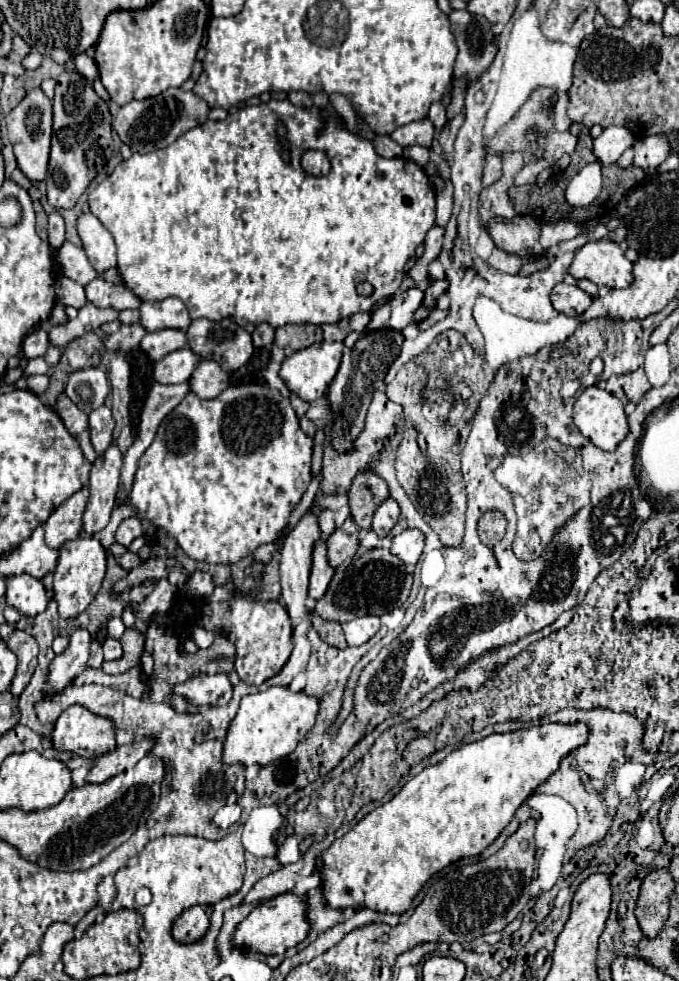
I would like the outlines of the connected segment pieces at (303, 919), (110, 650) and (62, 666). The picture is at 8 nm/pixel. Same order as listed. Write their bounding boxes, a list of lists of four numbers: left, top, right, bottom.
[[234,893,310,955],[102,637,123,661],[42,629,90,695]]

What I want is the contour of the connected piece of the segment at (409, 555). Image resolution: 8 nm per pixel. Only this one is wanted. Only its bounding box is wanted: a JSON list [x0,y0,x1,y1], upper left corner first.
[390,529,426,565]

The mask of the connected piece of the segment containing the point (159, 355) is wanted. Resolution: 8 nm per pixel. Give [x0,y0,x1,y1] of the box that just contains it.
[140,329,186,361]

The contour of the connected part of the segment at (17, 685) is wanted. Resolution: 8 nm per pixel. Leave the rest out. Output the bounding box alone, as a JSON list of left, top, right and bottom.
[8,631,38,699]

